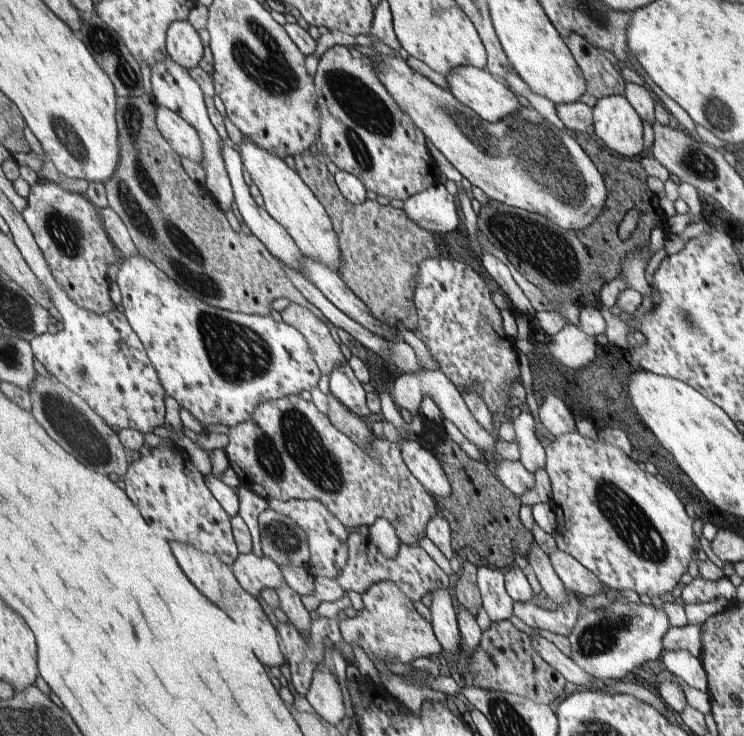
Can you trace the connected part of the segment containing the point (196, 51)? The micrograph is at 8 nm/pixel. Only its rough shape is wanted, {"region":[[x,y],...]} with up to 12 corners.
{"region":[[188,22],[167,30],[167,54],[187,71],[202,60]]}

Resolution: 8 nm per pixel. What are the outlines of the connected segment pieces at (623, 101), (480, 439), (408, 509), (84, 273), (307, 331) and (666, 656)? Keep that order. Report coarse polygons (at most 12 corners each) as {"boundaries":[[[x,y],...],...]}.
{"boundaries":[[[624,95],[593,107],[595,135],[622,157],[644,150],[642,119]],[[442,371],[395,379],[394,403],[420,414],[430,396],[482,454],[498,440],[477,422],[459,388]],[[300,395],[224,451],[264,500],[320,500],[418,545],[440,513],[400,443],[364,449]],[[54,181],[22,214],[66,294],[116,310],[120,261],[96,207]],[[292,303],[281,312],[306,337],[323,374],[347,366],[329,325]],[[687,650],[663,651],[667,670],[707,692],[701,660]]]}

